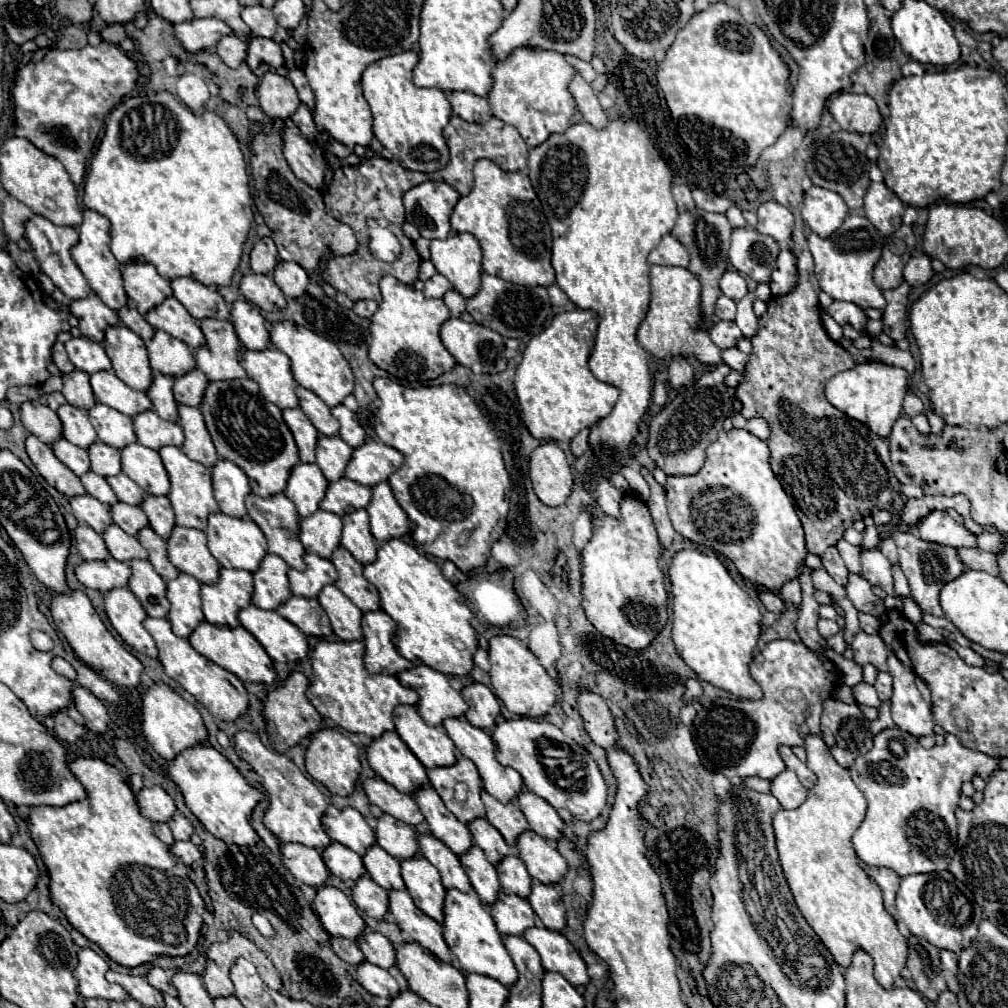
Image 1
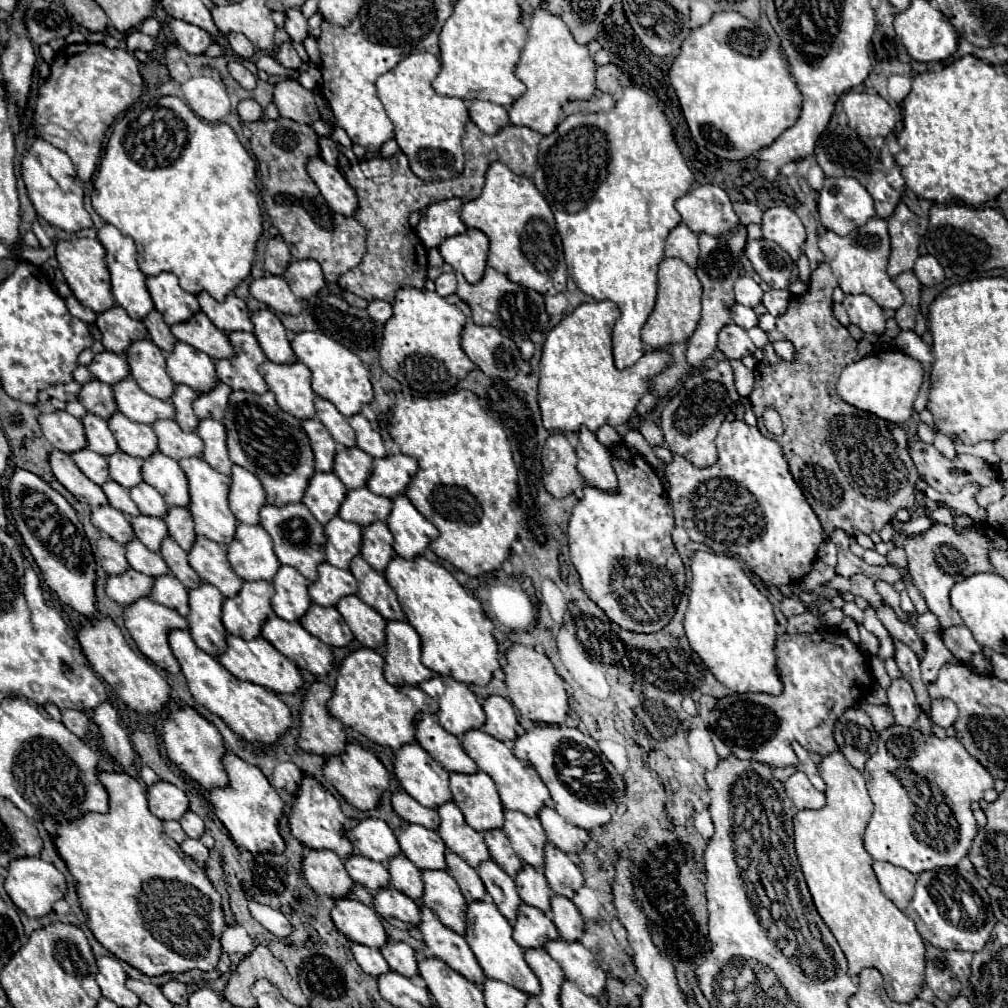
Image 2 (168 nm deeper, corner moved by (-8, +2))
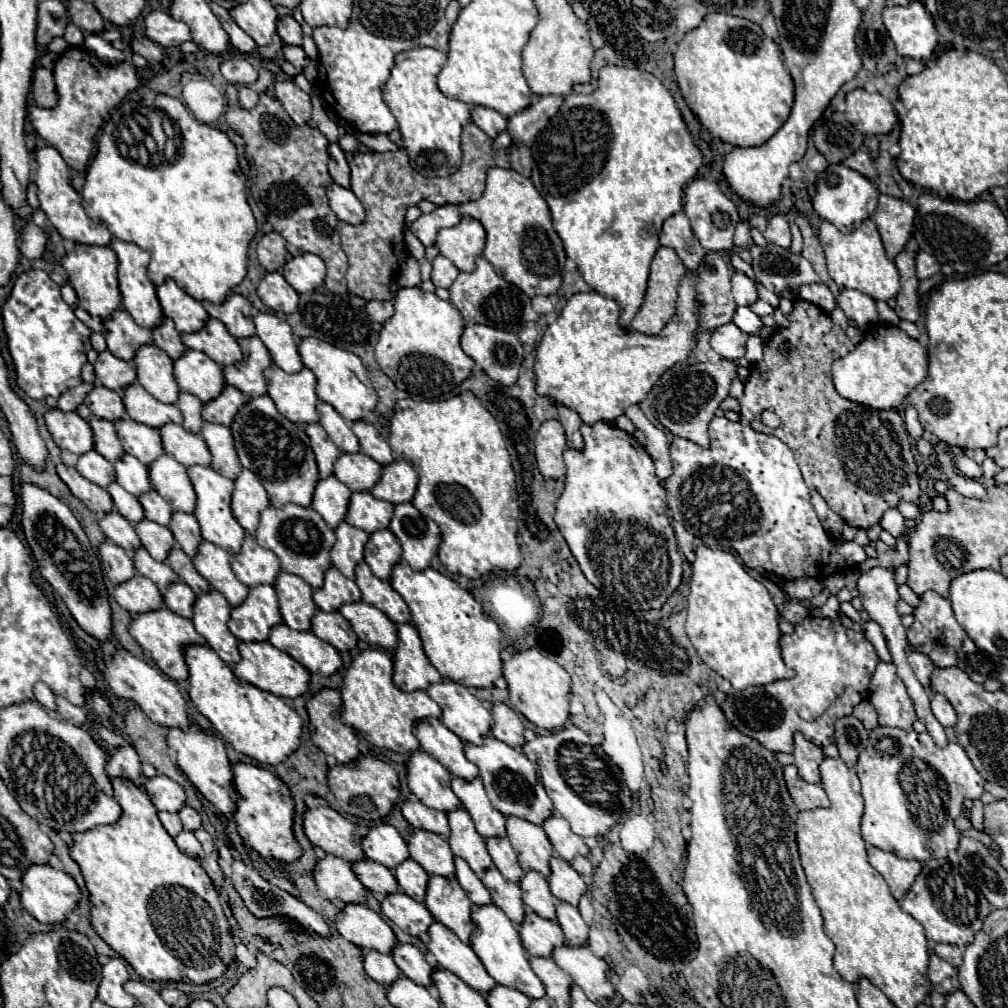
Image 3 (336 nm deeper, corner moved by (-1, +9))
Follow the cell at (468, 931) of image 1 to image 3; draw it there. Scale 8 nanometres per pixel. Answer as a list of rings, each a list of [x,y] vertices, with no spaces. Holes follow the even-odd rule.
[[[482,905],[482,907],[476,907],[476,911],[472,911],[472,919],[476,925],[476,929],[472,933],[472,949],[480,957],[482,965],[490,973],[490,977],[494,977],[494,981],[500,985],[514,987],[514,989],[522,991],[530,999],[540,999],[546,993],[546,989],[544,989],[542,981],[536,977],[536,973],[532,971],[528,953],[522,947],[518,929],[506,917],[506,913],[502,909],[498,909],[496,905]]]

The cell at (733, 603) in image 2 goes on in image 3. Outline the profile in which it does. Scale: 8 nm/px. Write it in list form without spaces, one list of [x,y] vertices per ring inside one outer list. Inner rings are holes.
[[[698,547],[696,561],[692,563],[692,581],[690,581],[690,595],[688,595],[688,621],[686,633],[696,647],[698,655],[704,663],[714,669],[720,677],[728,679],[734,689],[742,691],[752,685],[768,685],[778,679],[792,679],[794,671],[788,669],[780,655],[780,629],[778,629],[780,613],[768,593],[768,589],[748,575],[742,563],[732,553],[722,549]]]

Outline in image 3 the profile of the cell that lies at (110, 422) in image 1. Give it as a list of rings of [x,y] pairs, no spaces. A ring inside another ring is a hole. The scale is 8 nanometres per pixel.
[[[120,419],[116,423],[118,437],[128,455],[134,455],[144,465],[152,465],[162,453],[162,437],[158,429],[136,423],[132,419]]]

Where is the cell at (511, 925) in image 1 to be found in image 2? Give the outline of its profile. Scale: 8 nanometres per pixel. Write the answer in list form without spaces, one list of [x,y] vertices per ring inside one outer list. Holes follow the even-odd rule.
[[[521,904],[513,922],[513,940],[521,948],[541,948],[547,940],[559,938],[559,932],[551,918],[535,906]]]

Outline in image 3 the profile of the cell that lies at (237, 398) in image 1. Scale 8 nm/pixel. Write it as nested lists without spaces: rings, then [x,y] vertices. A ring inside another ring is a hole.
[[[268,395],[250,399],[240,409],[230,429],[242,467],[260,479],[274,507],[284,507],[286,503],[298,503],[302,507],[312,505],[310,499],[314,495],[314,483],[318,483],[320,477],[314,453],[310,449],[310,439],[300,425],[278,413]]]

